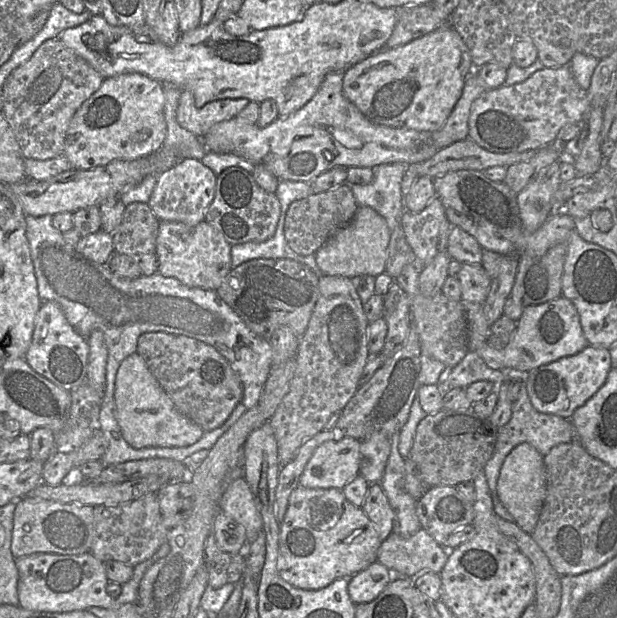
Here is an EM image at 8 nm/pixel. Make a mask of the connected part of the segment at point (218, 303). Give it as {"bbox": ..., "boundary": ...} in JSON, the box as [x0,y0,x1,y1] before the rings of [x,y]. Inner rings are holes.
{"bbox":[25,215,273,466],"boundary":[[[27,215],[25,221],[26,236],[29,242],[30,256],[41,301],[58,304],[68,323],[84,338],[87,338],[94,330],[99,330],[103,333],[108,358],[103,400],[96,424],[104,433],[107,441],[105,453],[99,460],[102,464],[109,466],[127,461],[151,458],[165,458],[184,462],[191,455],[198,452],[198,449],[194,451],[194,446],[183,450],[176,450],[176,448],[170,447],[135,449],[124,440],[121,434],[120,427],[115,418],[115,378],[121,362],[129,355],[137,352],[138,338],[143,333],[164,332],[173,335],[183,335],[214,347],[229,362],[241,380],[243,386],[241,404],[249,410],[258,403],[273,367],[270,341],[254,334],[215,290],[191,288],[177,279],[164,277],[158,272],[150,276],[141,275],[135,279],[119,277],[109,269],[107,264],[94,262],[79,253],[75,246],[67,244],[64,240],[63,233],[53,226],[53,215],[40,217]]]}

